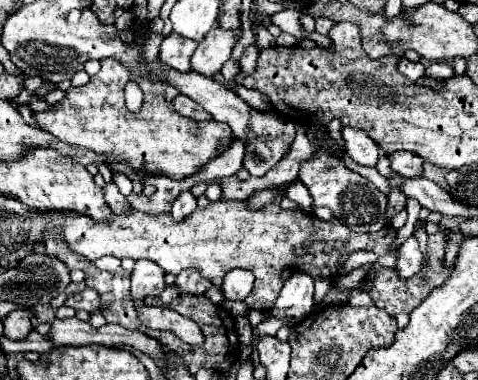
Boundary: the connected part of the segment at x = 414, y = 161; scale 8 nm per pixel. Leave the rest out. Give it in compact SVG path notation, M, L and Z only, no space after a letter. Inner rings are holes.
M397 151L389 155L391 169L403 177L421 177L423 175L423 161L419 155Z

